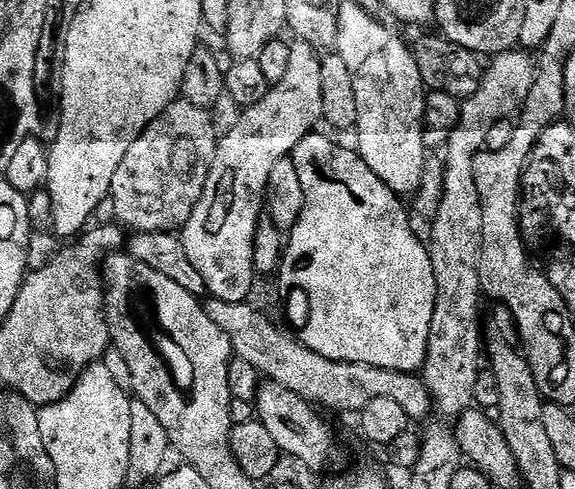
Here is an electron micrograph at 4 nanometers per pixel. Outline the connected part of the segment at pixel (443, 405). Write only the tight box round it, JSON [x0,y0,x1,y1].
[421,50,536,417]

